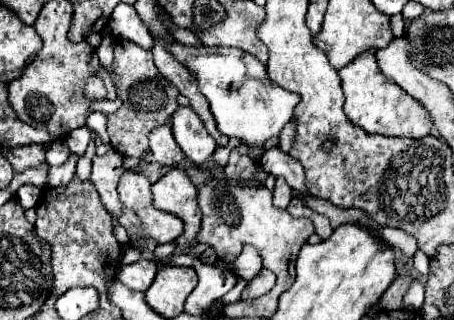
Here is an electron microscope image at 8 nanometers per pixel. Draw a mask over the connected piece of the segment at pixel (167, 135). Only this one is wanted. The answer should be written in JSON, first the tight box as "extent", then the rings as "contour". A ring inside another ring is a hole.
{"extent":[149,123,183,167],"contour":[[[169,123],[159,125],[157,129],[153,129],[153,133],[149,133],[149,149],[151,149],[155,161],[159,161],[161,165],[173,167],[183,159],[183,153],[171,135]]]}

